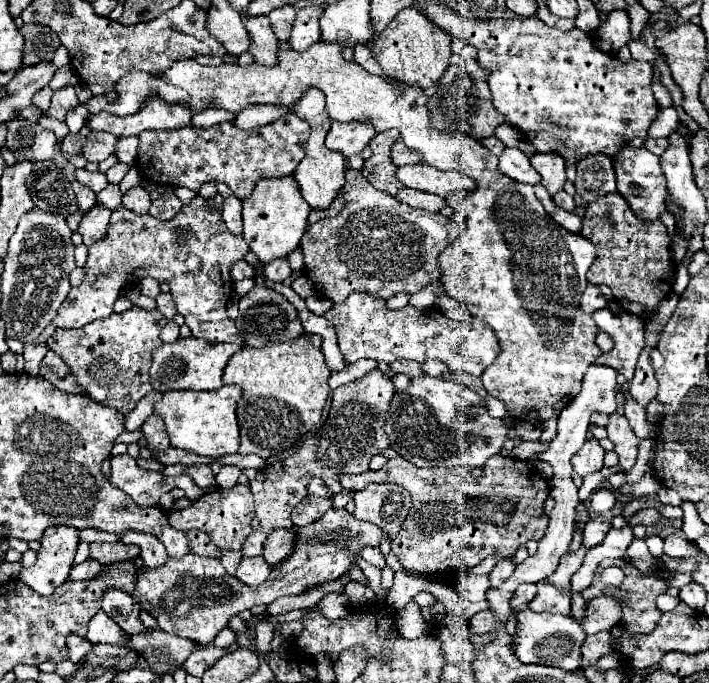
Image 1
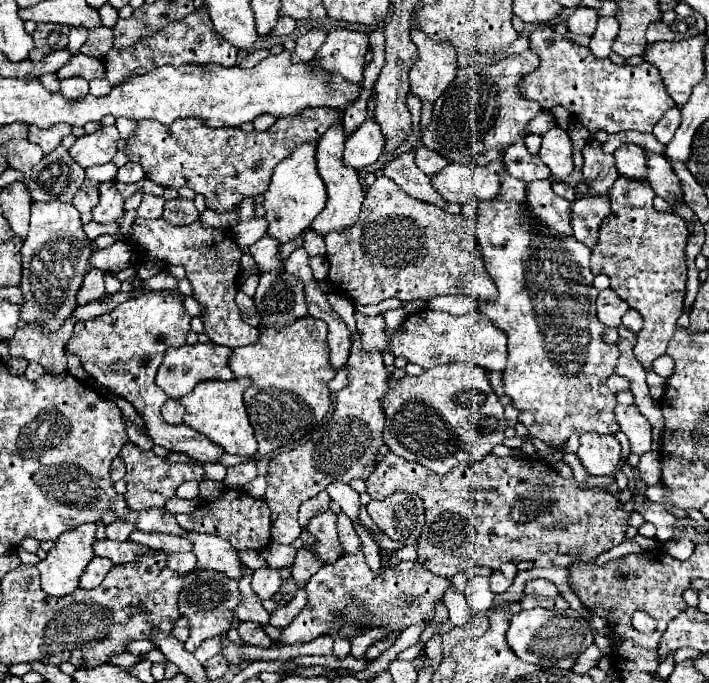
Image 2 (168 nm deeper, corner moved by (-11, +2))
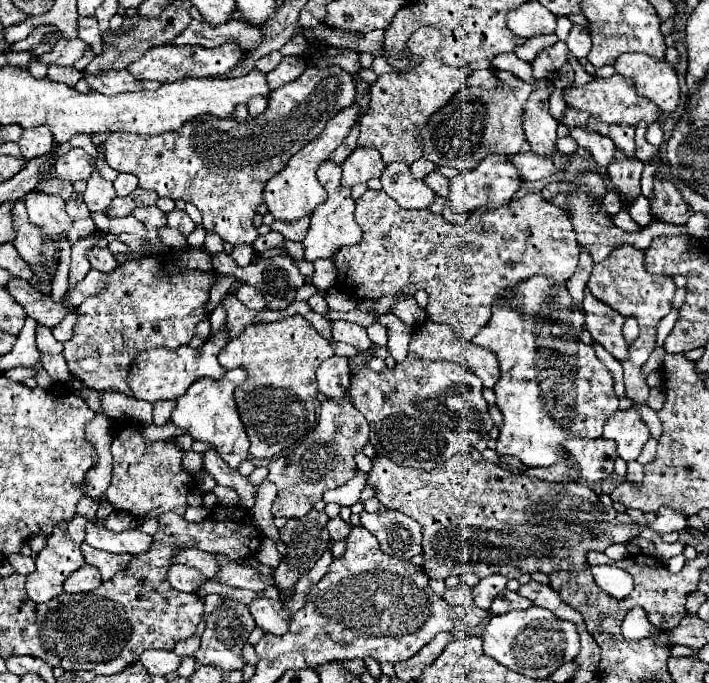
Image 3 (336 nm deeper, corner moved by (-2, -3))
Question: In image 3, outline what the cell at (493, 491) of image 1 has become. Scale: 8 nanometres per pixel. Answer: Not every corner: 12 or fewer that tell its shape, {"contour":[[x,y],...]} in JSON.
{"contour":[[373,460],[429,580],[587,566],[643,526],[587,484]]}

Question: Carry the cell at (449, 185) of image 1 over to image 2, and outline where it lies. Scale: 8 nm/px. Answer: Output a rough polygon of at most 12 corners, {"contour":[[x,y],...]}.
{"contour":[[502,159],[450,163],[432,185],[448,203],[492,199]]}

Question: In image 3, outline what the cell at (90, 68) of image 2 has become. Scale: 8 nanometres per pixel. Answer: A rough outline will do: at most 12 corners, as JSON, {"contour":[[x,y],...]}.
{"contour":[[127,70],[83,72],[91,90],[105,96],[141,90]]}

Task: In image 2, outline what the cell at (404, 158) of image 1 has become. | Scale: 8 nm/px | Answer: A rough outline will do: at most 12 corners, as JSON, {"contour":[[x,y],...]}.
{"contour":[[426,147],[416,151],[416,165],[434,177],[448,165]]}

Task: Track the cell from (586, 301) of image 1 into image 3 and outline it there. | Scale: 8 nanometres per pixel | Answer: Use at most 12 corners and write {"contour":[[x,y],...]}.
{"contour":[[595,296],[583,298],[585,326],[617,360],[627,358],[625,322]]}

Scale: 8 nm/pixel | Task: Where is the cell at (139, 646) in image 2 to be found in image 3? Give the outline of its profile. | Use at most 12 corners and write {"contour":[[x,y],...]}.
{"contour":[[192,635],[179,641],[173,652],[191,656],[199,649],[200,638]]}

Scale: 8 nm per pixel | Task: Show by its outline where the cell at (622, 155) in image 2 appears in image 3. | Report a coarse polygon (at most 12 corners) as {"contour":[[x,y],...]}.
{"contour":[[571,128],[581,148],[593,154],[599,168],[615,162],[617,148],[607,136]]}

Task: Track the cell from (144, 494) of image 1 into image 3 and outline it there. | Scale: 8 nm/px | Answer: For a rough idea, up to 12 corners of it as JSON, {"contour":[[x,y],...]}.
{"contour":[[115,432],[105,498],[135,518],[185,514],[195,480],[171,442]]}

